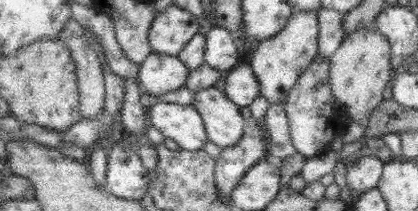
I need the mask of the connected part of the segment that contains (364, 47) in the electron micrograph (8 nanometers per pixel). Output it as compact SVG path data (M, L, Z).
M374 27L347 33L340 47L330 56L330 63L329 85L335 99L345 107L349 120L367 125L372 111L384 100L383 94L394 70L389 39Z

